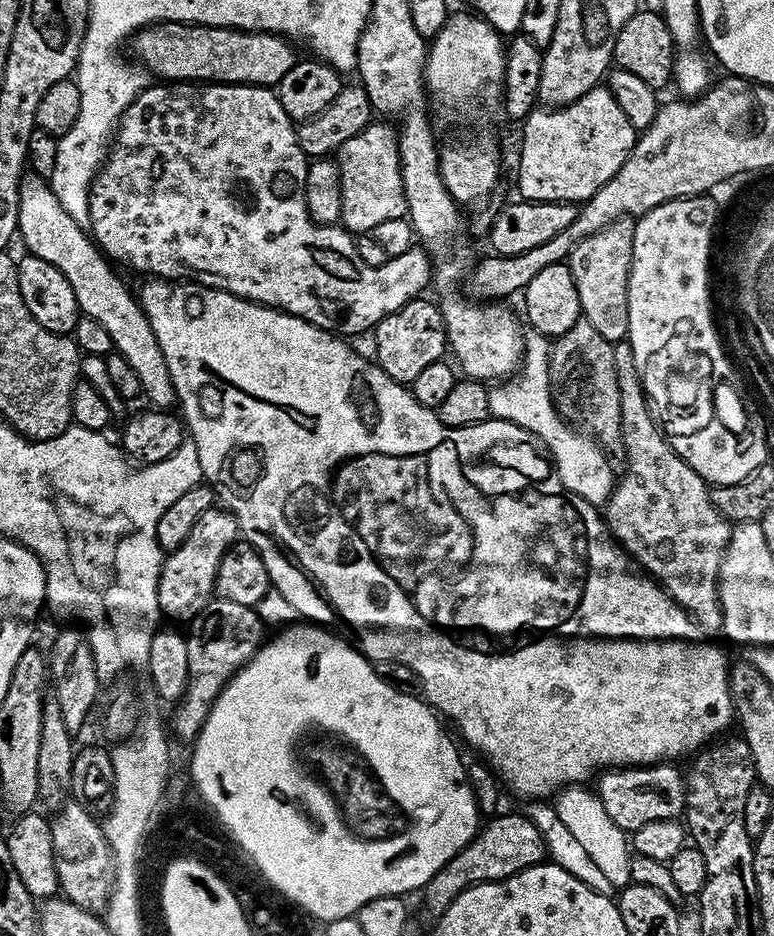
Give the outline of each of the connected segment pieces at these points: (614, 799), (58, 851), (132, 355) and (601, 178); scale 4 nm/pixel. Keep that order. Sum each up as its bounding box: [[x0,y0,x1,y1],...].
[[594,762,684,834],[50,798,115,914],[17,170,177,409],[516,86,638,202]]

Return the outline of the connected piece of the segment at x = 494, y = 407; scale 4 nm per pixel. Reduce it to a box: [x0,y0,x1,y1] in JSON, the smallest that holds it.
[488,331,614,506]

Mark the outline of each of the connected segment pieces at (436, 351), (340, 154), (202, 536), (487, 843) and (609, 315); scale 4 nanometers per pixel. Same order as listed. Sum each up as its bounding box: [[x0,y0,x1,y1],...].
[[374,298,448,386],[334,124,407,234],[158,506,239,622],[424,812,545,918],[570,216,636,341]]

